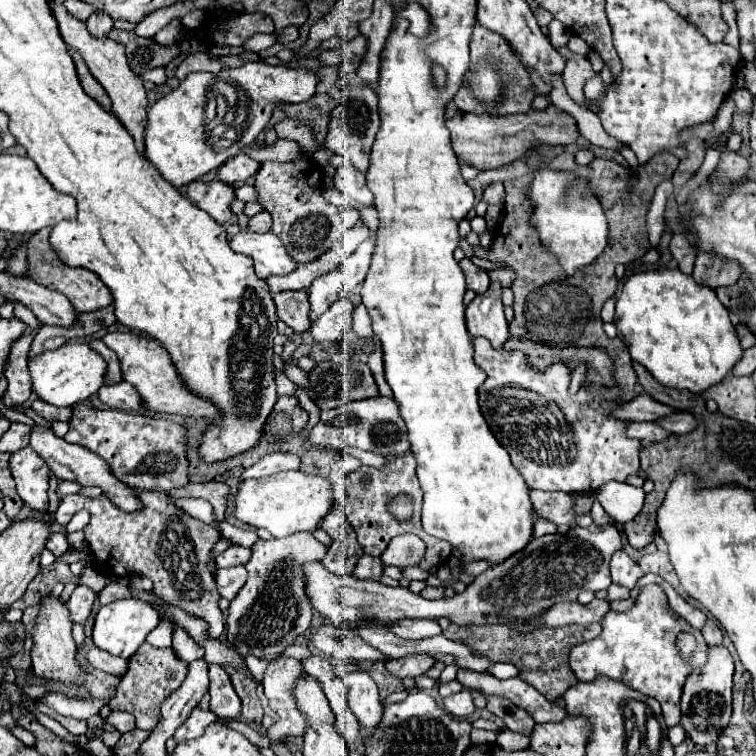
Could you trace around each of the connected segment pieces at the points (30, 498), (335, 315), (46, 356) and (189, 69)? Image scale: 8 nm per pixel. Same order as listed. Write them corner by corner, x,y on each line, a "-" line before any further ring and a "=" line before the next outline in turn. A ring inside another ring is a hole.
28,445
10,455
10,471
20,499
32,511
42,513
48,507
48,463
=
342,297
338,301
334,301
330,305
330,309
326,313
322,313
322,317
318,317
318,321
312,325
310,333
312,333
314,341
316,343
340,341
344,337
344,333
348,333
352,329
352,311
354,311
354,305
350,303
350,299
=
66,343
54,351
44,351
42,355
30,357
28,369
32,391
38,395
38,399
56,407
72,407
74,403
86,401
90,395
96,393
98,387
104,385
106,363
86,343
=
196,53
196,55
190,55
186,61
180,63
180,67
176,69
176,79
184,81
188,77
188,73
194,73
194,71
218,73
220,69
222,69
222,65
218,65
218,61
206,57
206,53

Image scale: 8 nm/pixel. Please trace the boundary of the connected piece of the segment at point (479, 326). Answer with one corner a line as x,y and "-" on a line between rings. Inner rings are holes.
492,281
486,293
474,297
466,309
466,325
472,337
486,337
494,349
500,349
506,343
510,335
504,319
500,281

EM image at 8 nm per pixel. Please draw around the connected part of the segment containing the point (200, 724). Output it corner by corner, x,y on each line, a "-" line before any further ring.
196,705
196,707
190,711
188,719
176,729
174,737
176,737
178,743
190,741
190,739
194,739
194,737
200,737
200,735
202,735
202,729
206,729
206,725
210,725
210,723
214,723
214,721
216,721
216,715
214,715
214,713
210,713
210,711
206,711
206,709
200,709
200,707

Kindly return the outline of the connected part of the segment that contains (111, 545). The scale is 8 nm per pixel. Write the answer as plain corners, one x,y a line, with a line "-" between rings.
188,483
186,487
174,489
170,493
158,491
136,491
144,501
142,513
124,513
112,505
106,497
80,497
66,495
54,515
54,521
66,525
72,515
80,509
90,511
90,523
84,527
86,541
98,563
106,565
114,557
114,571
118,577
126,575
146,575
154,581
154,593
168,605
180,607
184,613
200,617
210,623
208,637
218,639
224,631
222,611
218,607
218,591
214,577
208,571
208,557
214,543
220,539
220,531
212,525
192,519
174,505
178,497
204,497
212,503
218,521
224,521
226,497
230,493
224,483

